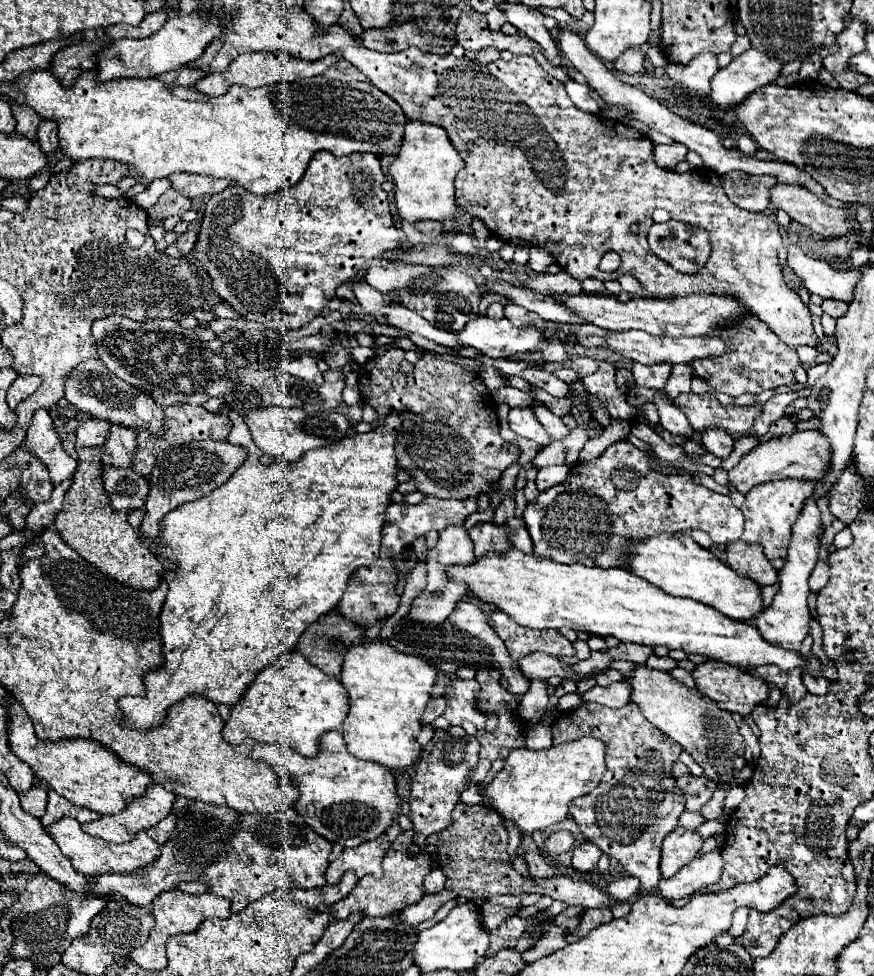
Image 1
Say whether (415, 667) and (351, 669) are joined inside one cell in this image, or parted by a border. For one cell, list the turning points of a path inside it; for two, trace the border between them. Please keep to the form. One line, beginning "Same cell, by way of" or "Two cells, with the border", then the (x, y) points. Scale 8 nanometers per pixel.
Same cell, by way of (392, 668), (369, 683)

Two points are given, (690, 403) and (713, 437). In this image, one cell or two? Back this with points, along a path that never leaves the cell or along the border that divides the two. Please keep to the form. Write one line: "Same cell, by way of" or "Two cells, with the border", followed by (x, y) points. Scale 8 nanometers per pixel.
Two cells, with the border (699, 435), (701, 431), (707, 430), (708, 428), (718, 427), (727, 430), (731, 435), (735, 437)

